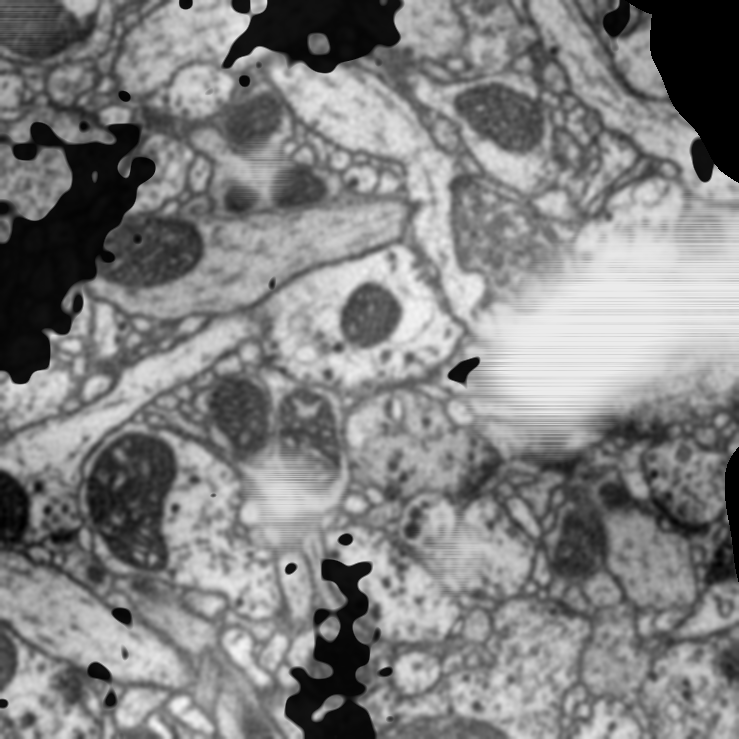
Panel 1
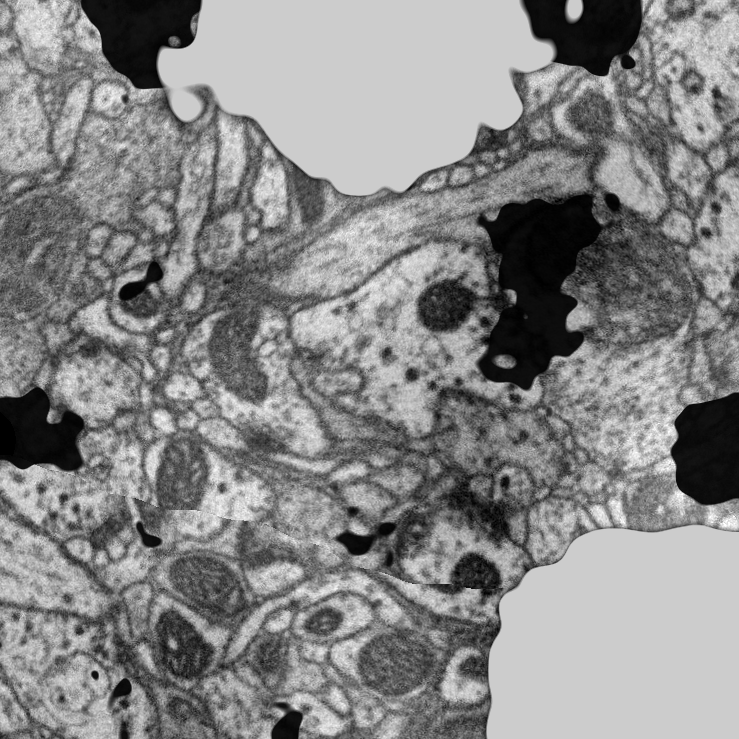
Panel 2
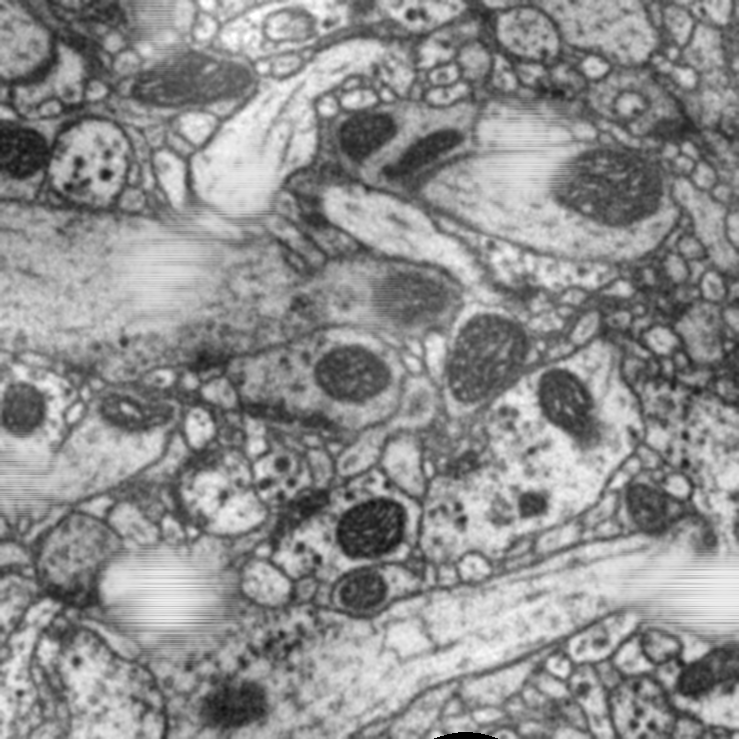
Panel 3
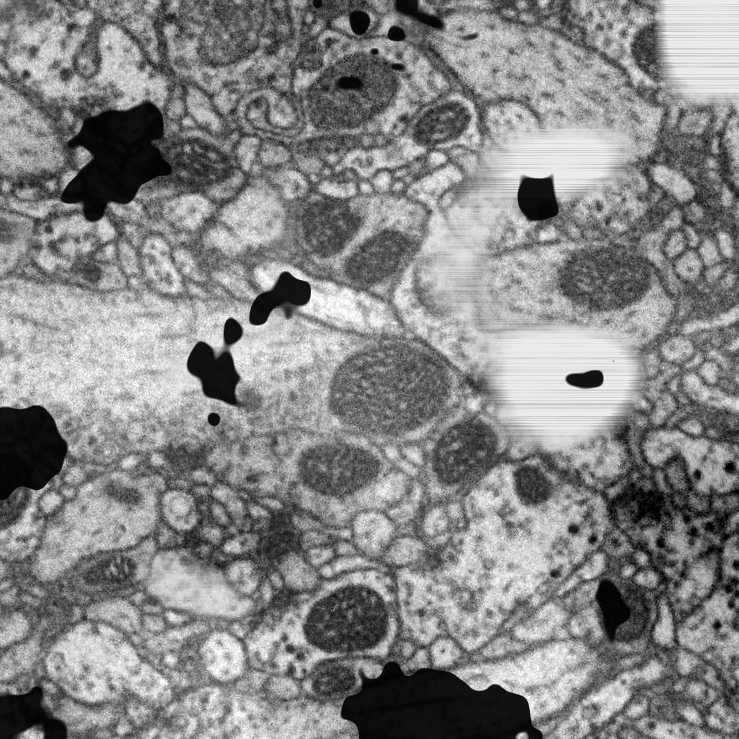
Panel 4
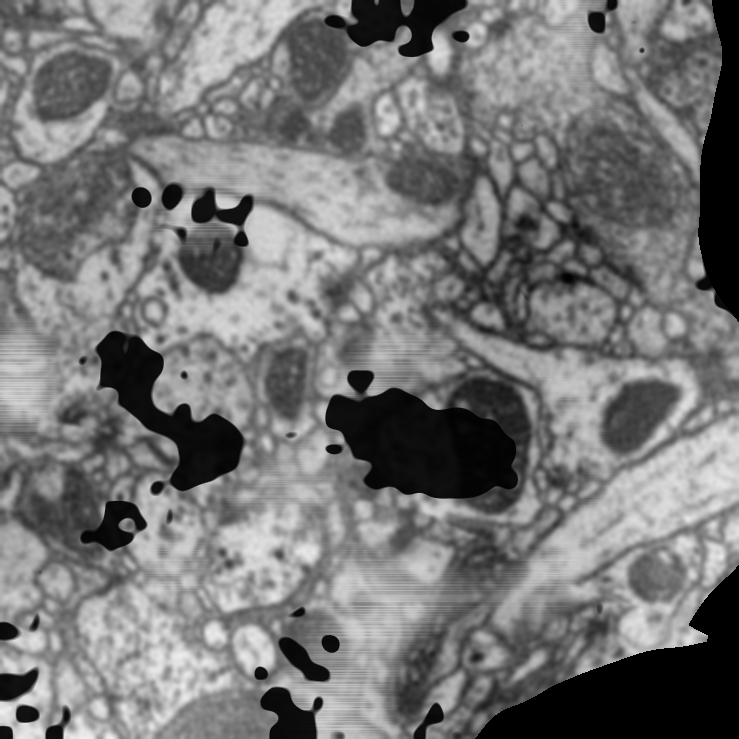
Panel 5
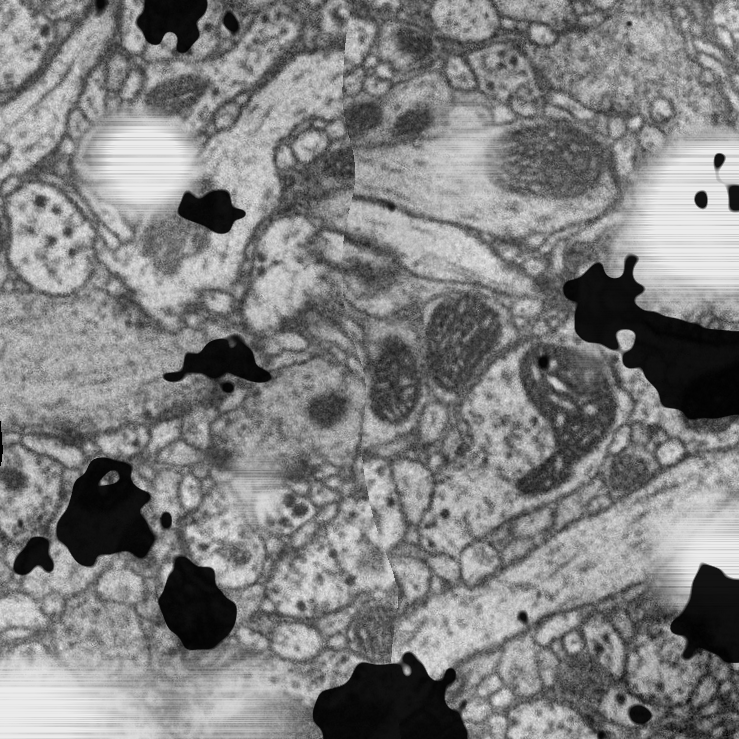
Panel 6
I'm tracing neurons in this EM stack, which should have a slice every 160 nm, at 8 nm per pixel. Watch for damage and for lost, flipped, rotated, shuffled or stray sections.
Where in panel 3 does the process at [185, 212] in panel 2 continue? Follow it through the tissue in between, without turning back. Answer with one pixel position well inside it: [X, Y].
[556, 435]

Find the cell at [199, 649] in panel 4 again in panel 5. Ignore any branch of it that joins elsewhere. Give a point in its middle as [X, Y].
[252, 649]

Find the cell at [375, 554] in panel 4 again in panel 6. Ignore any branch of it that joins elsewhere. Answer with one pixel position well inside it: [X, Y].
[414, 484]

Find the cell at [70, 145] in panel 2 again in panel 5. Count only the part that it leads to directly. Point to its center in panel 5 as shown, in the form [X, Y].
[604, 63]

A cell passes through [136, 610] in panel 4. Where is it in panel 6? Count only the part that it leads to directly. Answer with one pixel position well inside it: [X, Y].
[126, 586]

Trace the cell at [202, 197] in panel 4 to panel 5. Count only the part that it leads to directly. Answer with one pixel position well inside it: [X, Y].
[17, 175]

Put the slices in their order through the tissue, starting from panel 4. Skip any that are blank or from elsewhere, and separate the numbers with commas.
4, 3, 6, 1, 5, 2

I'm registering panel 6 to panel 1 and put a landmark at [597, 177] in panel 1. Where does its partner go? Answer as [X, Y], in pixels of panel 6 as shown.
[80, 174]

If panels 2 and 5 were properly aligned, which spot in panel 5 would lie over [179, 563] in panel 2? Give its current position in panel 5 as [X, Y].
[480, 528]

